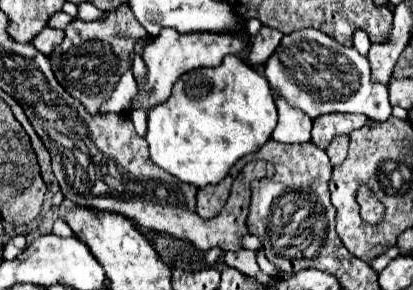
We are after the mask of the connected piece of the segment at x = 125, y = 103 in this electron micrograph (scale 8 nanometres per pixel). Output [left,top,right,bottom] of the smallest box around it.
[100,53,138,112]

